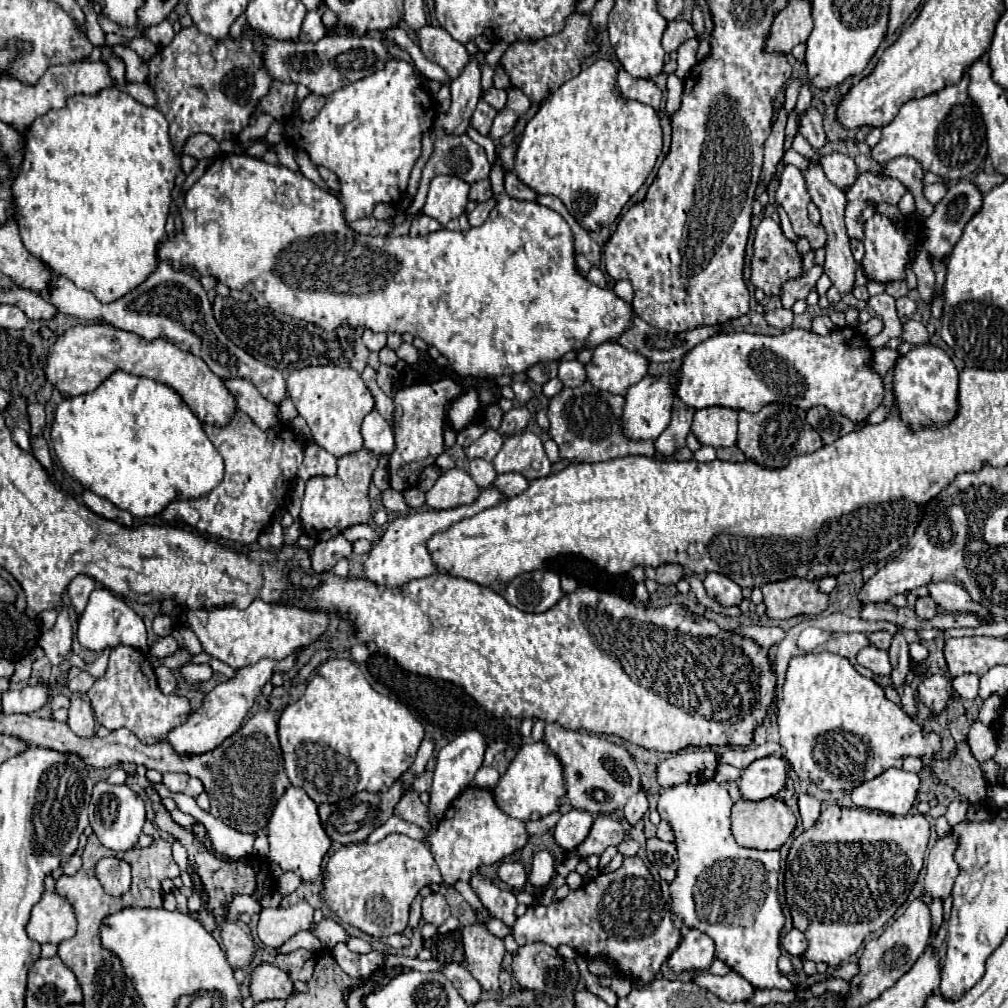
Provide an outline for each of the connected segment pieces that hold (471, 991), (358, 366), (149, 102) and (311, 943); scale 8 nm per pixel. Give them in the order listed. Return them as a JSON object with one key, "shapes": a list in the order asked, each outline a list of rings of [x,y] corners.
{"shapes":[[[[451,962],[451,964],[445,964],[443,974],[453,982],[453,986],[457,988],[457,992],[463,996],[463,1000],[465,1000],[469,1006],[473,1006],[475,1002],[481,1000],[481,986],[479,986],[479,982],[471,976],[471,972],[469,972],[467,968]]],[[[231,296],[229,298],[215,298],[213,314],[221,330],[227,334],[227,338],[243,348],[247,354],[251,354],[255,360],[277,368],[283,374],[289,374],[299,368],[307,366],[343,366],[353,368],[359,374],[367,366],[369,350],[361,342],[361,334],[355,328],[337,328],[331,334],[323,328],[317,328],[315,324],[307,324],[303,320],[293,320],[291,316],[277,314],[269,308],[259,306],[255,300],[249,302],[237,302]]],[[[115,82],[115,86],[119,88],[119,90],[127,90],[135,100],[139,100],[141,104],[145,104],[145,106],[155,106],[155,92],[147,86],[147,84],[127,84],[127,86],[121,86],[121,84],[117,84]]],[[[305,930],[305,932],[299,932],[299,934],[295,934],[293,938],[289,938],[281,948],[279,948],[279,952],[281,954],[291,954],[293,950],[297,950],[297,948],[311,948],[311,952],[315,952],[315,948],[317,948],[317,938],[309,932],[309,930]]]]}

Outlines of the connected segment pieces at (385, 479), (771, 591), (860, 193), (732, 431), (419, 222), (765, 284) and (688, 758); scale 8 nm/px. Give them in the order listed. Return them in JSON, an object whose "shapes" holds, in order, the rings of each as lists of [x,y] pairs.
{"shapes":[[[[383,454],[379,458],[379,466],[373,472],[373,484],[379,490],[387,490],[389,488],[389,454]]],[[[789,578],[783,582],[763,584],[763,598],[769,618],[791,618],[801,614],[815,616],[827,608],[827,594],[817,590],[817,582]]],[[[861,172],[853,186],[845,190],[847,194],[847,210],[845,210],[845,226],[849,240],[863,240],[863,218],[861,212],[869,204],[897,204],[905,194],[905,186],[895,178],[883,178],[875,172]]],[[[721,406],[697,410],[691,430],[703,446],[733,446],[737,440],[737,412]]],[[[421,214],[421,216],[417,216],[417,218],[413,220],[409,235],[412,237],[423,236],[423,234],[429,234],[429,232],[437,232],[439,228],[441,228],[441,224],[439,224],[437,220]]],[[[763,218],[761,224],[755,230],[755,242],[753,242],[753,258],[751,258],[751,284],[755,288],[761,288],[767,296],[775,294],[779,296],[781,284],[787,282],[789,278],[799,276],[801,270],[801,256],[795,250],[795,244],[789,242],[783,232],[781,226],[771,220],[771,218]]],[[[689,748],[663,760],[657,768],[657,782],[661,786],[677,786],[683,782],[699,784],[713,778],[717,756],[709,748]]]]}

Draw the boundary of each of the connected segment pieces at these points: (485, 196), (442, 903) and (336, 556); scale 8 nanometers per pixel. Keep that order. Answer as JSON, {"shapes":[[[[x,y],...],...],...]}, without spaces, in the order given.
{"shapes":[[[[489,178],[471,184],[471,192],[469,192],[469,200],[471,200],[471,202],[487,202],[489,198],[491,198]]],[[[435,892],[423,898],[423,920],[431,922],[435,926],[441,926],[447,918],[451,916],[447,900],[443,898],[443,894]]],[[[335,536],[327,542],[319,542],[311,552],[311,566],[315,574],[331,572],[333,566],[351,554],[351,542],[347,542],[343,536]]]]}

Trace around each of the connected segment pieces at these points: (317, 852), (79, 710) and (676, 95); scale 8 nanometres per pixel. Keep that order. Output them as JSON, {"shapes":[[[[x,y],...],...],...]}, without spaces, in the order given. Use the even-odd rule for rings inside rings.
{"shapes":[[[[287,786],[283,798],[279,798],[269,822],[267,822],[267,836],[269,836],[269,860],[279,864],[281,870],[293,870],[303,880],[313,882],[321,874],[321,860],[331,846],[329,836],[325,834],[317,804],[307,796],[305,790],[299,786]]],[[[73,694],[71,696],[67,724],[79,736],[93,736],[93,726],[95,726],[93,710],[91,710],[89,700],[83,698],[81,694]]],[[[669,74],[669,78],[667,78],[667,104],[665,104],[667,118],[671,118],[671,114],[675,114],[675,110],[679,110],[681,96],[683,96],[683,82],[675,74]]]]}

